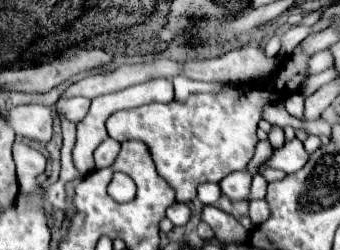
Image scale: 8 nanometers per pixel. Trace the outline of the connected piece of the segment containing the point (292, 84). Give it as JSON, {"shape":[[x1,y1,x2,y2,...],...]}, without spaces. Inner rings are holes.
{"shape":[[297,46,293,50,293,54,283,62,283,66,275,72,275,76,269,78,269,80,245,82,245,84,239,84,239,88,223,86,219,92,193,93,185,104,179,104,179,102,147,104,147,106,139,106,139,108,133,108,133,110,115,112,107,120,109,136,115,138,117,142,141,140,143,144,147,144,147,148,153,156,153,162,157,166,157,172,175,188,177,202,191,202,191,200,195,200,195,188,199,184,203,184,203,182,221,182,227,174,235,172,235,170,245,170,245,166,253,158,255,146,259,142,257,124,263,116,263,106,273,104,275,100,281,100,283,90,289,96,289,94,297,94,303,88,303,84,309,78,309,66,307,66,309,58,311,56,307,56,301,50,301,46],[145,122,151,122,147,132,145,132]]}

